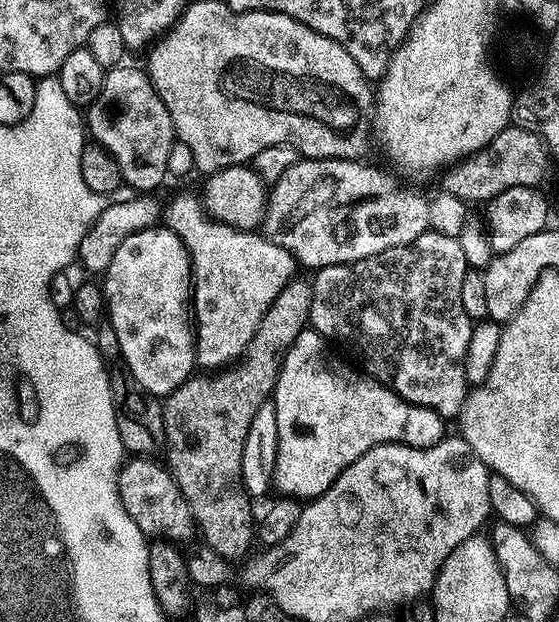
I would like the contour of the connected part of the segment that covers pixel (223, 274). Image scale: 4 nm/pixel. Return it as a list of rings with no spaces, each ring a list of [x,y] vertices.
[[[179,194],[161,210],[161,222],[181,239],[191,257],[191,308],[195,331],[195,360],[204,371],[215,372],[227,368],[242,359],[247,347],[255,339],[265,312],[277,300],[281,288],[290,282],[297,270],[294,254],[273,244],[262,233],[249,230],[235,230],[211,217],[202,201],[191,194]]]

